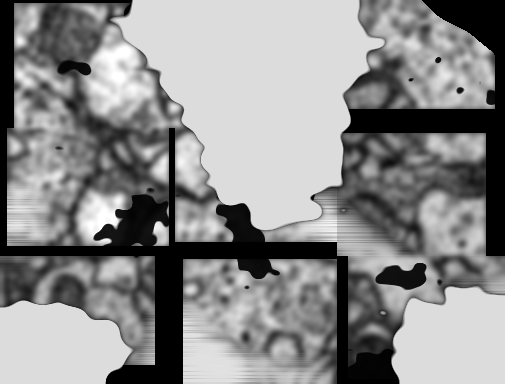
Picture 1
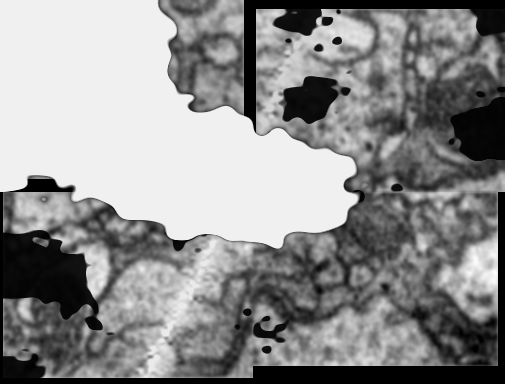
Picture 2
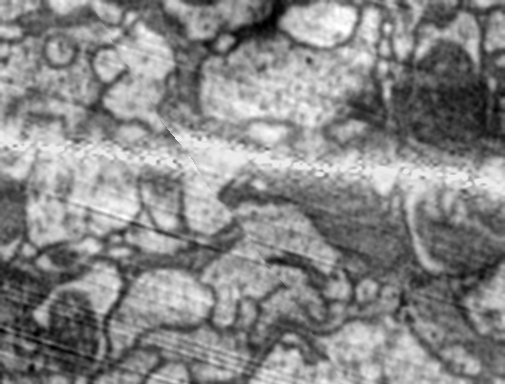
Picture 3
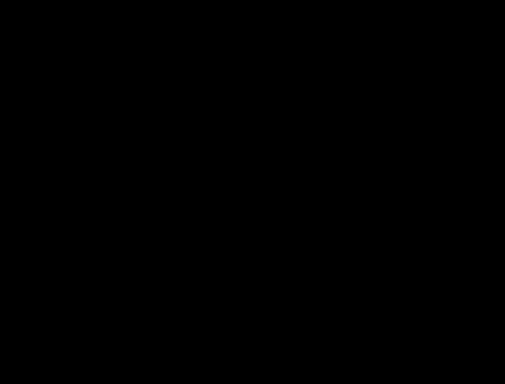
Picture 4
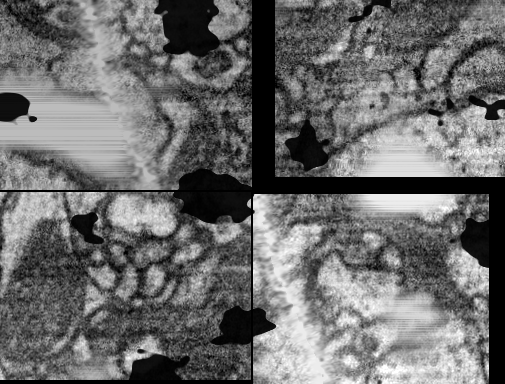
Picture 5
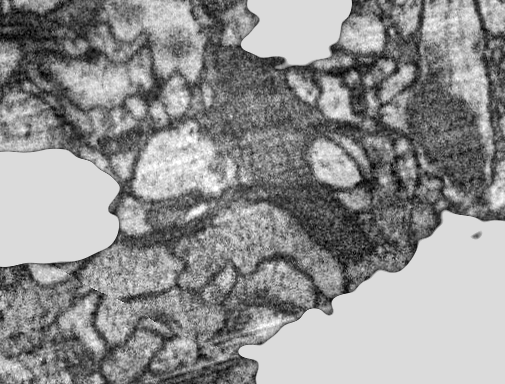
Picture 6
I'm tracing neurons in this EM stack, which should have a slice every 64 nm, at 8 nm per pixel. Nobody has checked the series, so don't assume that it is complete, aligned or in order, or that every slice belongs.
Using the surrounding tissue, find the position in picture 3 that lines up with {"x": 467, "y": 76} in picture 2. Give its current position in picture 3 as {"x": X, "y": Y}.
{"x": 444, "y": 63}

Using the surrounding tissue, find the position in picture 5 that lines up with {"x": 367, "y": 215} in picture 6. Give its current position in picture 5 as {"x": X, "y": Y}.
{"x": 395, "y": 1}

